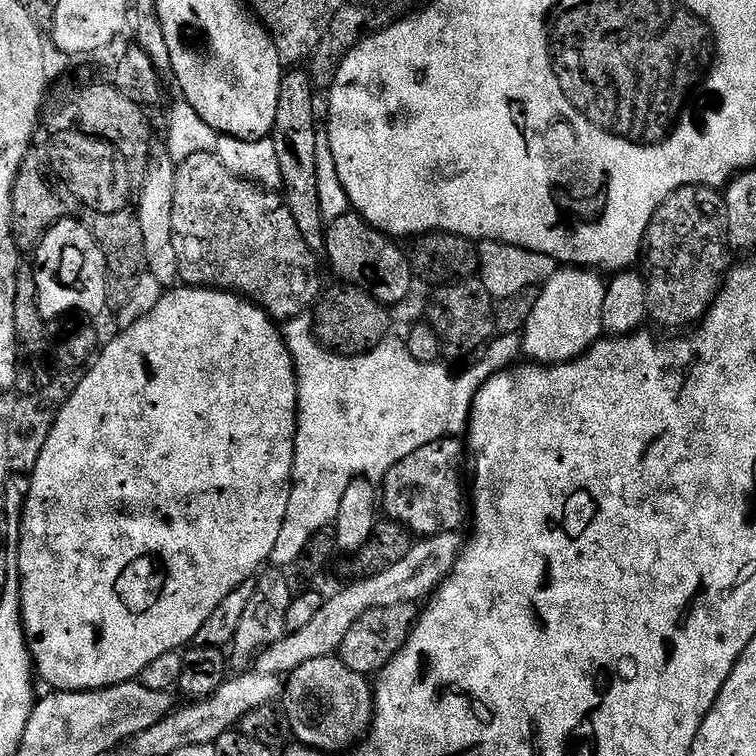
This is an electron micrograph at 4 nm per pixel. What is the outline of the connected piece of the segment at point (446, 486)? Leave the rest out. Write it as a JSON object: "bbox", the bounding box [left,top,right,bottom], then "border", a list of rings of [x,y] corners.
{"bbox":[378,438,466,538],"border":[[[445,438],[430,442],[414,454],[402,458],[384,476],[378,492],[378,504],[389,521],[407,529],[413,537],[427,538],[437,536],[439,532],[454,532],[466,518],[466,508],[460,502],[460,488],[452,484],[452,467],[462,456],[462,444],[459,439]]]}

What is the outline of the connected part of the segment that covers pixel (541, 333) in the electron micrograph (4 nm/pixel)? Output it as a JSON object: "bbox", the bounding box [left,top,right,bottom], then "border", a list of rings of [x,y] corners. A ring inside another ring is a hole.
{"bbox":[522,266,606,366],"border":[[[564,266],[556,272],[548,281],[543,281],[544,289],[540,296],[535,297],[532,312],[524,322],[522,329],[522,352],[529,356],[529,361],[540,366],[563,364],[565,360],[575,360],[577,356],[584,355],[601,339],[602,336],[602,302],[605,297],[606,284],[600,281],[601,277],[595,271],[583,270],[575,266]]]}

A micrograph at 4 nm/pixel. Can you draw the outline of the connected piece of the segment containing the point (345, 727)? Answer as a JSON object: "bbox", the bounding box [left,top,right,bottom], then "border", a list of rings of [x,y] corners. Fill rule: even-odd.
{"bbox":[280,656,366,752],"border":[[[323,656],[290,672],[285,679],[281,695],[280,713],[285,728],[294,736],[293,740],[297,745],[315,752],[345,752],[355,745],[363,735],[366,728],[366,716],[362,714],[362,688],[365,684],[365,677],[352,672],[339,658]]]}

